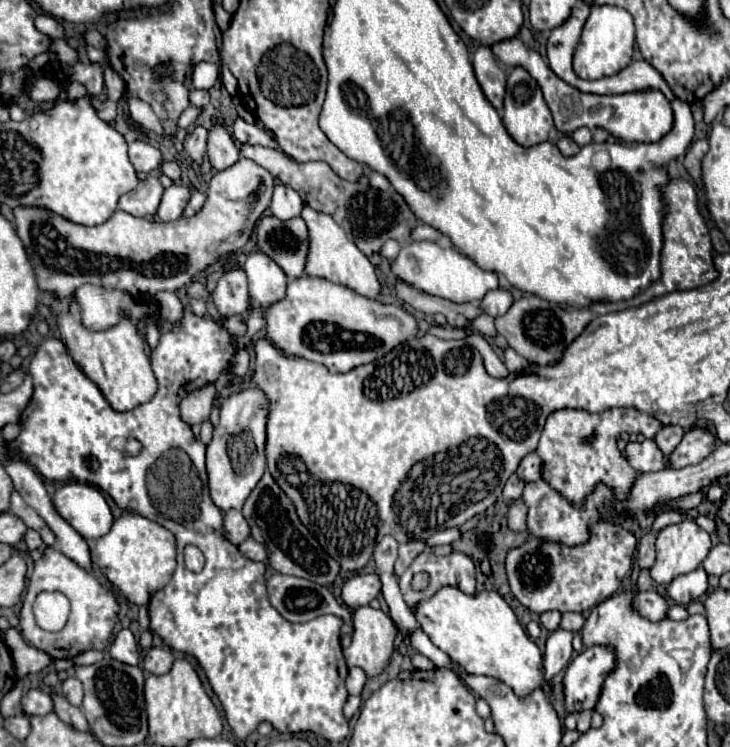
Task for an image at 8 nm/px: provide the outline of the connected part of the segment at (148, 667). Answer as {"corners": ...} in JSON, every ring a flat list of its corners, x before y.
{"corners":[[152,646,144,656,144,670,150,674,164,674,172,668,174,656,168,646]]}

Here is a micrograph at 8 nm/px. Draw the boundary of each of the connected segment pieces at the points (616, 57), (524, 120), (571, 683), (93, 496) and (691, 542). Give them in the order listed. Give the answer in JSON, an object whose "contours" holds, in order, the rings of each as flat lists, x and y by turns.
{"contours":[[[592,6,592,12,584,24,580,44,574,52,574,72,578,76,604,78,620,72,632,60,634,52,634,18,620,6]],[[522,66,514,68,512,74,508,76,508,86,506,86,506,98,504,98,504,126,508,134,520,144,520,146,534,146,540,142,548,140,548,132,554,126,552,114,546,106,546,100,542,96,542,90,538,82,530,76,530,72]],[[596,646,578,654,564,674,564,702,568,712,592,710,598,702,600,688,614,668,610,648]],[[80,482,62,484,52,496,60,516,86,540,102,538,112,528,112,512,98,488]],[[684,520,680,524,666,526,660,530,660,534,656,538,656,562,650,568,650,576,658,584,670,584,676,576,682,576,682,574,688,574,688,572,700,568,704,558,708,556,710,548,712,548,712,544,710,544,708,532,704,532,700,526,696,526,694,520]]]}

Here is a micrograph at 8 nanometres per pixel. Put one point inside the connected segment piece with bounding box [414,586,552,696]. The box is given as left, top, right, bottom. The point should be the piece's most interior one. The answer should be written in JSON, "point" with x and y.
{"point":[480,632]}

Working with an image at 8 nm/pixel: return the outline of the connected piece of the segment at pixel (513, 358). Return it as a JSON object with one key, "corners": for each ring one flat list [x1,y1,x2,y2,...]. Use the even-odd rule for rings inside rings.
{"corners":[[506,350,504,352,504,364,506,364,506,368,510,370,510,372,514,372,514,374,520,374,520,372,524,372,526,368,530,368,532,366,532,362,528,362,528,360,524,360,522,356,518,356,514,350]]}

